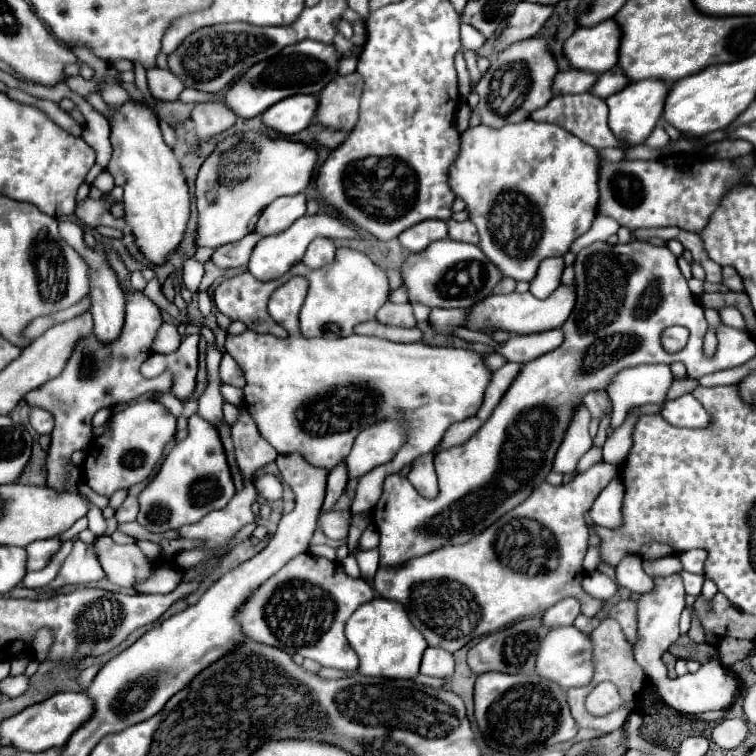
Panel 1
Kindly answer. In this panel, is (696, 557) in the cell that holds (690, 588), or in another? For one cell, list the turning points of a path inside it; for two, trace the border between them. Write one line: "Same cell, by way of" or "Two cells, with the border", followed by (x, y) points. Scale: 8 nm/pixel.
Two cells, with the border (683, 570), (690, 571), (699, 575), (704, 575)

